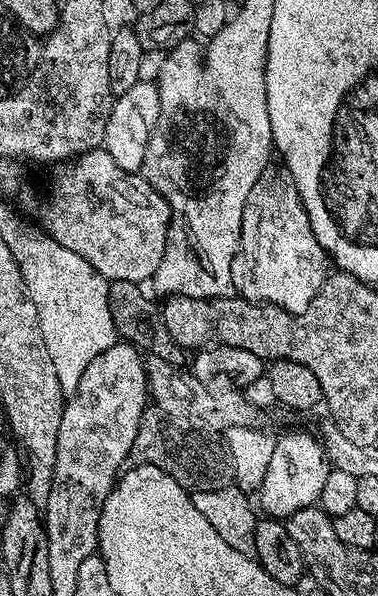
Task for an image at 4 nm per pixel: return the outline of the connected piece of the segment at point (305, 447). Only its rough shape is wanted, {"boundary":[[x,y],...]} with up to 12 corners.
{"boundary":[[315,435],[274,444],[256,494],[285,520],[315,505],[331,468]]}

